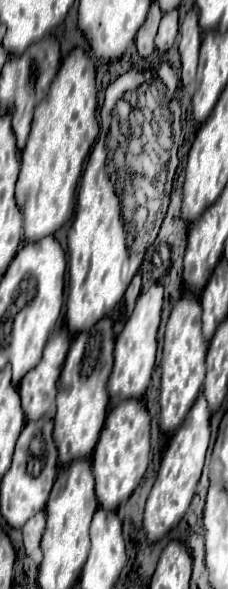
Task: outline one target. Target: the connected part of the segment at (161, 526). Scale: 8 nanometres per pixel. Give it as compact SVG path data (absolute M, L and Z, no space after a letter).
M200 395L196 399L194 407L190 409L190 413L186 415L184 423L172 435L170 445L168 445L164 457L162 457L156 483L154 483L154 487L150 491L150 497L146 501L144 533L146 533L150 543L160 541L172 527L176 527L182 521L184 513L188 511L190 501L196 493L196 485L198 485L202 467L204 467L208 443L210 443L210 409L208 409L206 399Z

